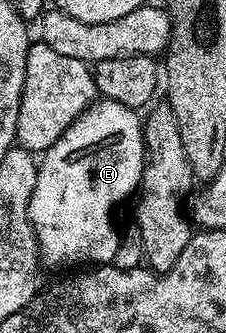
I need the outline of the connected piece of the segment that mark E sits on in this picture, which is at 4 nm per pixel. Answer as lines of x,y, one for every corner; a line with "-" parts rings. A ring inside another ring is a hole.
102,98
96,99
72,122
69,130
65,130
65,134
61,134
61,138
57,138
57,142
53,142
53,146
49,146
49,150
42,153
41,159
38,161
37,186
33,186
33,194
27,207
27,215
31,217
31,225
35,231
35,237
39,239
39,255
44,265
52,264
55,268
63,268
66,264
79,264
75,266
107,266
114,261
121,236
120,233
111,232
115,228
114,222
111,221
111,209
114,208
115,204
121,203
131,191
134,193
140,187
143,165
145,163
143,120
139,118
135,120
135,116
137,116
136,109
129,106
121,106
121,102
113,102
112,100
104,100

